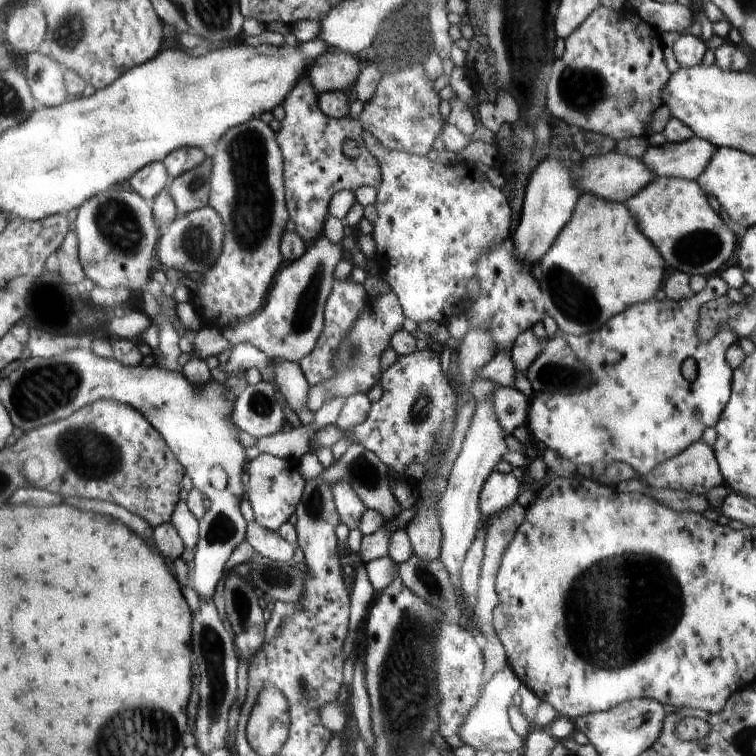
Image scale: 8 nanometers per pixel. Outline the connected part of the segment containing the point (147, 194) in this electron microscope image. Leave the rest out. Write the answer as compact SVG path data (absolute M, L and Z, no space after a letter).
M151 162L149 166L145 166L145 170L141 170L141 174L135 174L131 178L131 186L133 190L143 196L143 198L153 198L157 200L157 196L169 188L169 172L165 168L165 162Z

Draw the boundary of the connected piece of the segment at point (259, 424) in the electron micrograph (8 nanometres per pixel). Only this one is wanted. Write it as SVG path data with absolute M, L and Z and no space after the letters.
M259 382L255 386L245 386L239 392L233 410L233 422L245 434L253 438L265 438L281 434L281 428L287 426L283 418L283 406L287 400L281 388L275 382Z

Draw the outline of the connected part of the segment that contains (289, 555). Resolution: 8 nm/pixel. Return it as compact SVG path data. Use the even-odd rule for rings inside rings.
M257 522L249 524L249 536L247 536L249 546L263 558L277 560L277 562L287 562L293 564L293 554L299 550L299 544L291 544L279 536L279 532L271 532Z

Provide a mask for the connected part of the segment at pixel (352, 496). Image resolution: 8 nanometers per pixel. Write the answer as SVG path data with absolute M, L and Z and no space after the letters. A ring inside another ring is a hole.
M337 480L333 486L333 498L335 498L335 506L337 506L337 512L341 516L341 524L345 524L349 530L359 530L359 524L361 524L361 518L367 510L365 502L355 494L351 482L347 480Z

